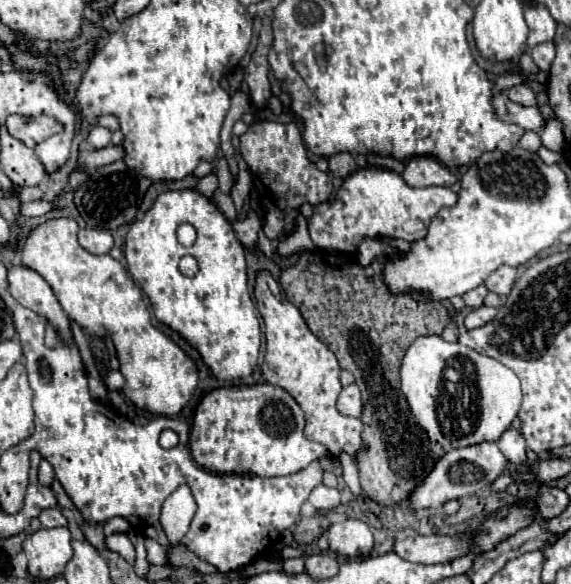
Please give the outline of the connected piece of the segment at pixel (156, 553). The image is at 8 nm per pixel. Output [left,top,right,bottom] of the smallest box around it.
[146,539,168,565]

